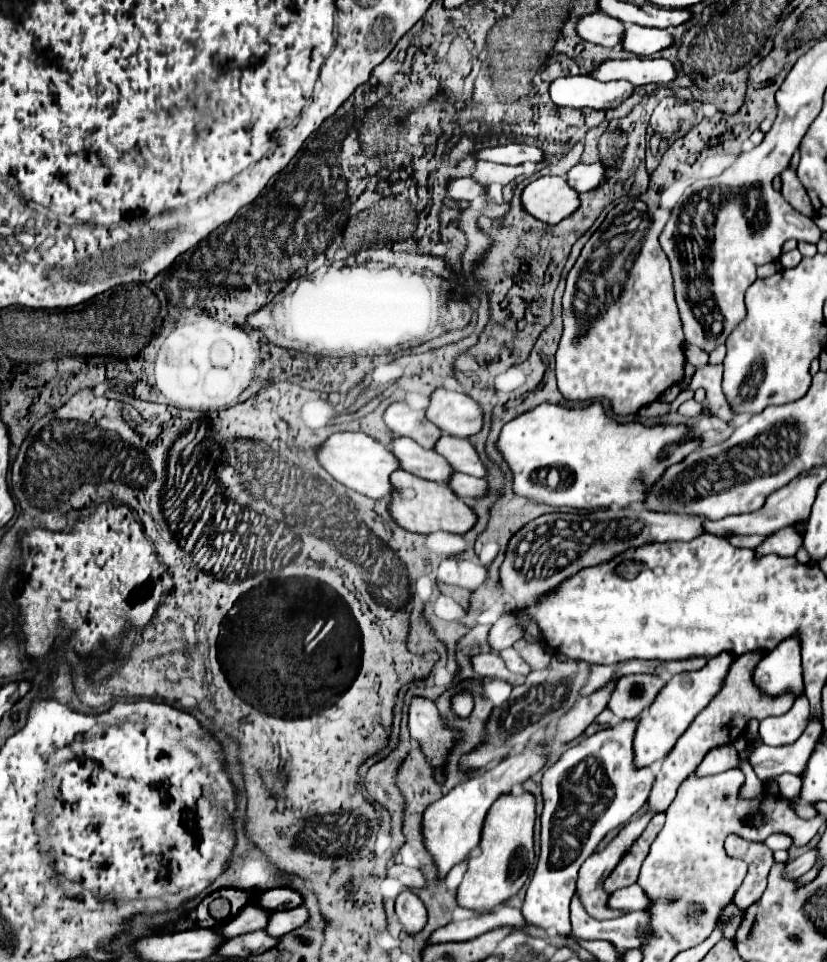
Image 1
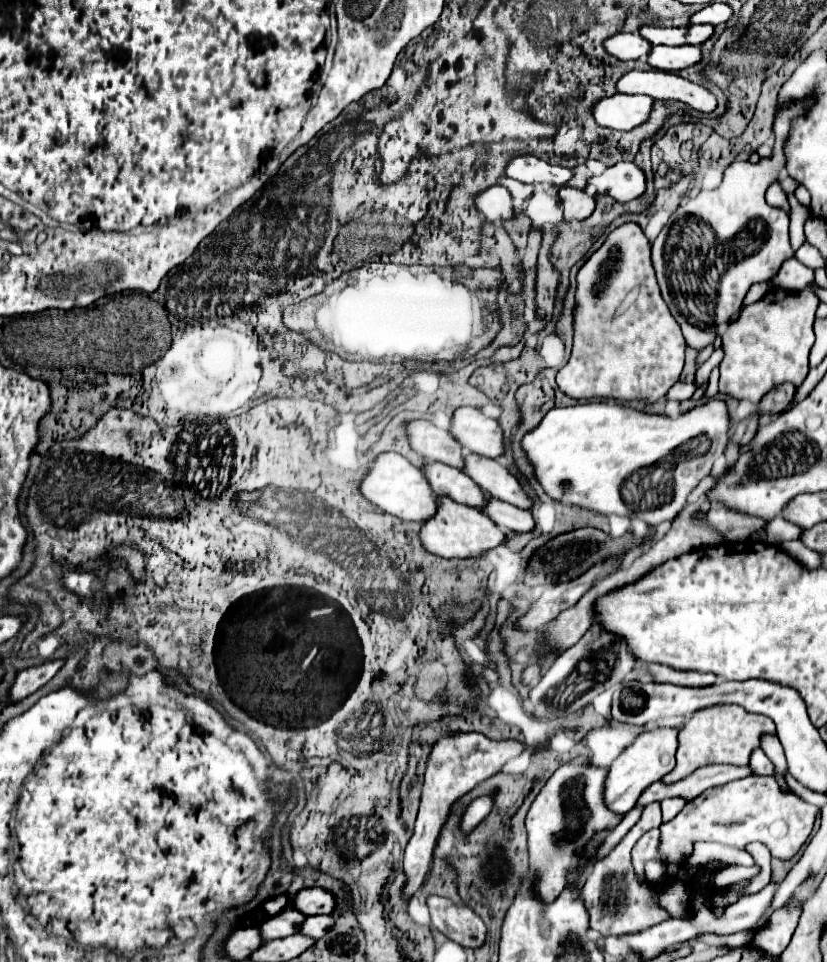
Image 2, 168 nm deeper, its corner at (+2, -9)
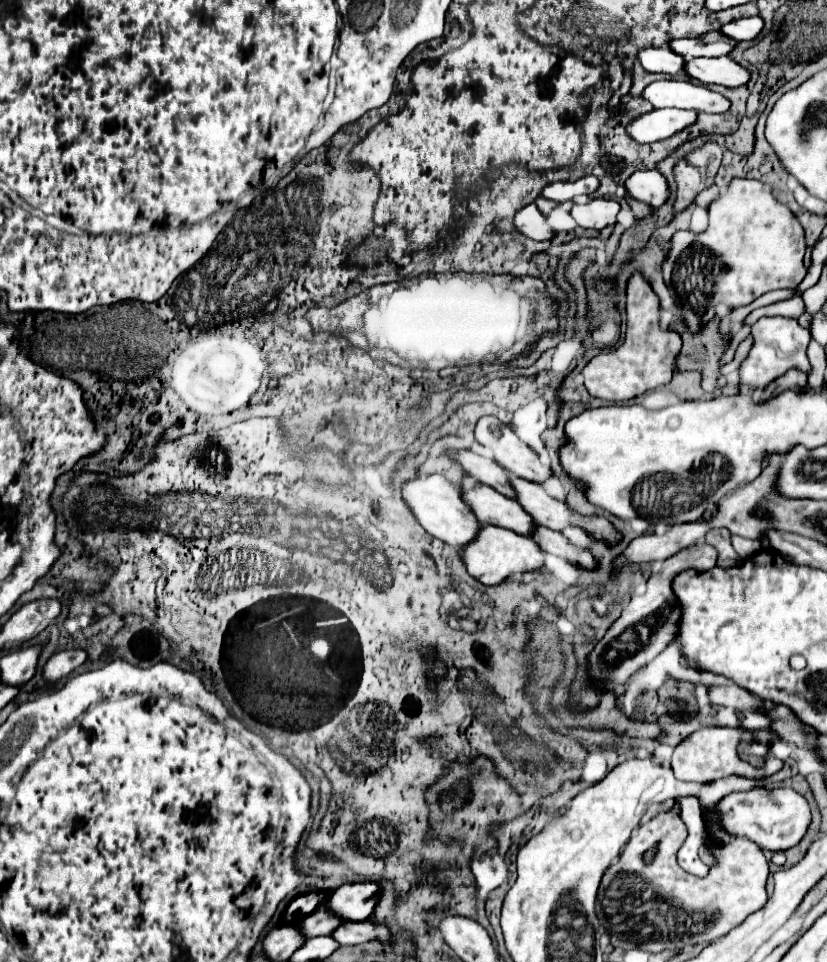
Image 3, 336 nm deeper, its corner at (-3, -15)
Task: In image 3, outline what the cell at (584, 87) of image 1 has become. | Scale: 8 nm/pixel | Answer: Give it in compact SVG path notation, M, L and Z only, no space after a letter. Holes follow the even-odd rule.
M664 108L636 118L626 130L636 142L658 142L686 130L696 122L696 118L696 110Z

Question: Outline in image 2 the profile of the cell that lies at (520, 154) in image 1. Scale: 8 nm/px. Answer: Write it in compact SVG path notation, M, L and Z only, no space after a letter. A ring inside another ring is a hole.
M527 154L513 156L505 166L505 174L525 184L549 182L553 186L565 186L565 182L573 176L569 168L553 166L537 156L527 156Z

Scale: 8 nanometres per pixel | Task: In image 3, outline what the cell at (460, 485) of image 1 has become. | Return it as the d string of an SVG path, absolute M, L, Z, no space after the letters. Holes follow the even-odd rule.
M540 526L540 528L536 528L534 538L536 538L538 546L544 548L544 552L560 556L560 558L568 560L570 564L578 564L584 570L596 570L598 568L598 560L592 556L592 552L588 548L572 544L560 532L554 532L554 530L548 530L548 528Z

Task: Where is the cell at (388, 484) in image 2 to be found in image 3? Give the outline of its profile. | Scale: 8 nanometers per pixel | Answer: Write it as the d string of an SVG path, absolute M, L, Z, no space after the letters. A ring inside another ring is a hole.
M440 474L424 476L408 482L402 490L402 496L416 514L418 522L424 526L424 530L450 546L470 544L476 538L476 532L480 532L482 528L480 520L476 520L476 516L472 516L472 510L468 510L468 504L464 504L462 488L458 484L452 484L448 478Z

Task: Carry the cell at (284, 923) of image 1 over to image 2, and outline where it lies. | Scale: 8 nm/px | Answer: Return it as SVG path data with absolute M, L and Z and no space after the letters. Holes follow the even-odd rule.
M307 916L299 926L299 934L307 934L309 938L321 938L333 926L331 916Z

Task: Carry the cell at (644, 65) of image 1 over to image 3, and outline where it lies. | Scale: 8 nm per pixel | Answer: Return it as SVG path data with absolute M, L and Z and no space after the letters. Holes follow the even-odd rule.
M658 80L644 90L644 98L654 108L684 108L720 114L730 108L730 100L706 86L694 86L684 80Z

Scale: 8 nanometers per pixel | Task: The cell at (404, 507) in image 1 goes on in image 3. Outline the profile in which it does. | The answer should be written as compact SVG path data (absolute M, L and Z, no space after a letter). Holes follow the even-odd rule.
M484 526L480 530L478 538L472 540L468 546L464 546L462 556L466 562L468 574L484 586L498 586L498 584L506 582L512 574L528 574L528 572L536 572L544 566L542 550L532 538L520 536L512 530L498 528L498 526Z

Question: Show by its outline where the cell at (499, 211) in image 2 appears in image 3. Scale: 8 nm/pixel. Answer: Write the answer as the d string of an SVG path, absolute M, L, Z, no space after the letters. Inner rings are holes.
M528 204L520 212L516 212L514 224L520 234L524 234L536 242L554 238L554 230L550 228L550 224L546 222L544 214L538 210L536 204Z

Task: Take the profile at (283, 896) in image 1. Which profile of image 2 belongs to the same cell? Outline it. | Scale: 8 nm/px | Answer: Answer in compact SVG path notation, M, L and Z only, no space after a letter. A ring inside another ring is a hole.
M303 888L291 898L291 906L305 916L331 914L335 908L335 898L323 888Z

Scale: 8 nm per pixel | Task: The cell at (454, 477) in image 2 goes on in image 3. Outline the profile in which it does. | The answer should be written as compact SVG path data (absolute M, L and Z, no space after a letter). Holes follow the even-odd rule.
M478 484L474 490L464 490L464 500L484 524L502 526L524 536L534 536L538 528L536 520L532 520L516 500L506 498L484 484Z

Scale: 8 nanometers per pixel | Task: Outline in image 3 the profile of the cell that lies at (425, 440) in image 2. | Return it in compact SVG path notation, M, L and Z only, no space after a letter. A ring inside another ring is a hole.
M472 448L472 450L454 450L452 456L464 466L464 470L474 480L478 480L486 486L492 486L494 490L498 490L500 494L504 494L508 498L516 498L516 494L512 492L512 484L510 484L512 476L506 472L506 468L496 464L496 460L484 456L476 448Z

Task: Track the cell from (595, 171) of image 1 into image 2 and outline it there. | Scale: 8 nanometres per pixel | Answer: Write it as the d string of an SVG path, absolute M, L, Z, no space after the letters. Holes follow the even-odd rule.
M617 162L601 176L591 176L585 190L607 194L617 202L629 202L645 192L645 174L633 162Z

